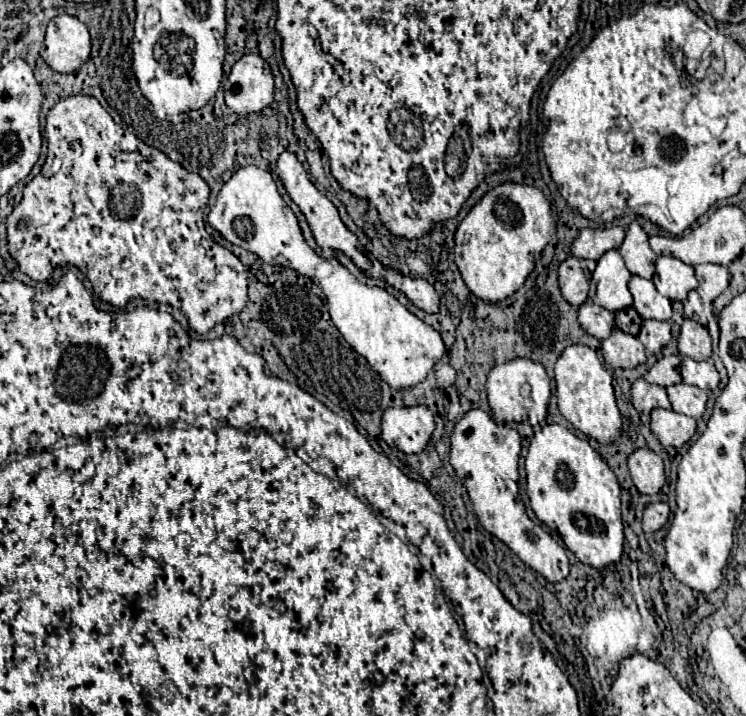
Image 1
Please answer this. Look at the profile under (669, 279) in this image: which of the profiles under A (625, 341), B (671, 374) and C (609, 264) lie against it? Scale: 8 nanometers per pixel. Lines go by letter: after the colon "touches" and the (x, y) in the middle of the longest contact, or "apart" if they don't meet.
A: apart
B: apart
C: apart

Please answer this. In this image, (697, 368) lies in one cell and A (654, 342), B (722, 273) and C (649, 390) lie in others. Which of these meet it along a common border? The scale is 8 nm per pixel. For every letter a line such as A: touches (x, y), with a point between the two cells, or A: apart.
A: apart
B: apart
C: apart

